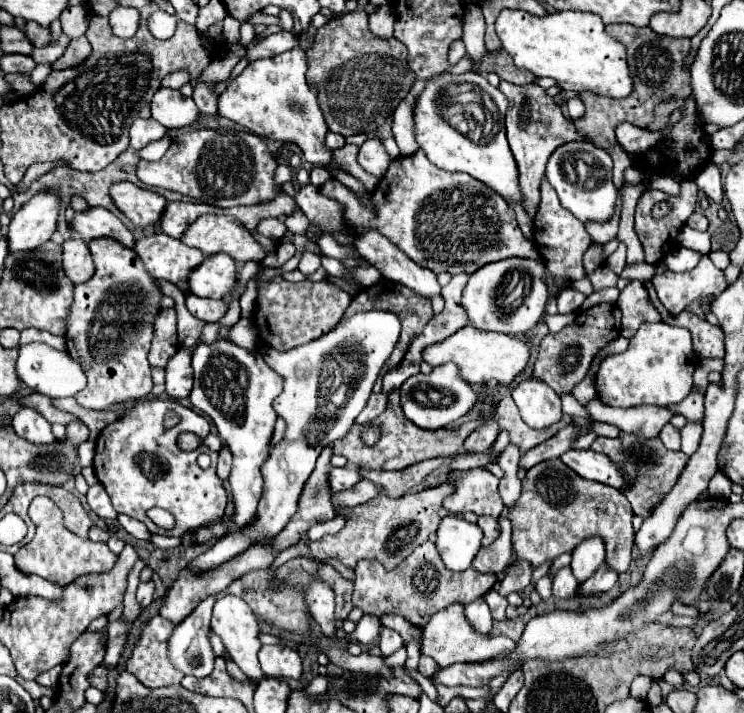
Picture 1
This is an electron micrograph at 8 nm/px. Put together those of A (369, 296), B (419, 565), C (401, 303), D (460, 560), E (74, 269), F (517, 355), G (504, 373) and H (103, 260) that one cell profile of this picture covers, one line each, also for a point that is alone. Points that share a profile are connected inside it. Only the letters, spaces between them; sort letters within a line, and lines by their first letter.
A C
B
D
E
F G
H

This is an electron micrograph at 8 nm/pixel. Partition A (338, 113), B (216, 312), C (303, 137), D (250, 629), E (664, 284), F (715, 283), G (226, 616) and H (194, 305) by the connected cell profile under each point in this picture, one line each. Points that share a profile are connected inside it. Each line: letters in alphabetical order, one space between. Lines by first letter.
A
B H
C
D G
E F

